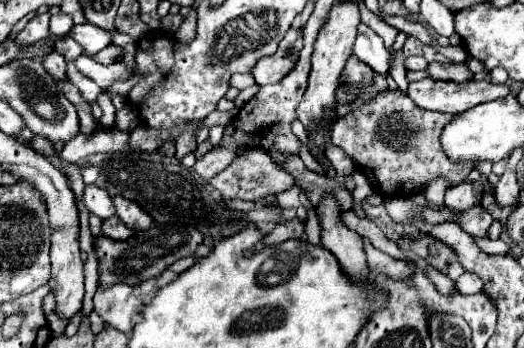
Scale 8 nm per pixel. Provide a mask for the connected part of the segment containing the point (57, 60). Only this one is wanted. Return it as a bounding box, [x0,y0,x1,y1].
[42,49,66,81]

